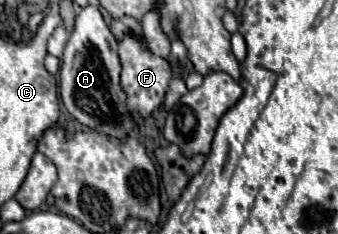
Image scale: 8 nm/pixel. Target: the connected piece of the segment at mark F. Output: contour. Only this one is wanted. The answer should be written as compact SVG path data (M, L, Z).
M130 35L120 41L120 61L122 61L122 83L124 83L126 95L128 95L128 107L132 111L138 111L142 117L150 115L164 101L166 89L168 89L168 79L172 79L170 63L162 57L152 55L150 49L146 47L146 43L136 35Z

